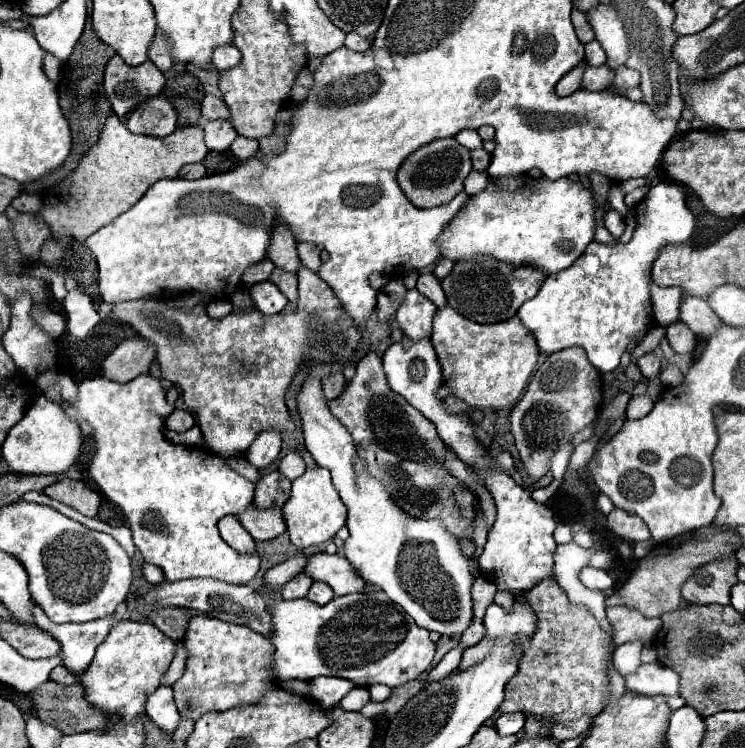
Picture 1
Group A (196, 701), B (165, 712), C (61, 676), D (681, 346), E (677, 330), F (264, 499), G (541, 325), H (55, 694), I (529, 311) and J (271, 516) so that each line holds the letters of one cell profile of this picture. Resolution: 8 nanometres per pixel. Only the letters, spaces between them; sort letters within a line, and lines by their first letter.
A
B
C
D E
F
G I
H
J

